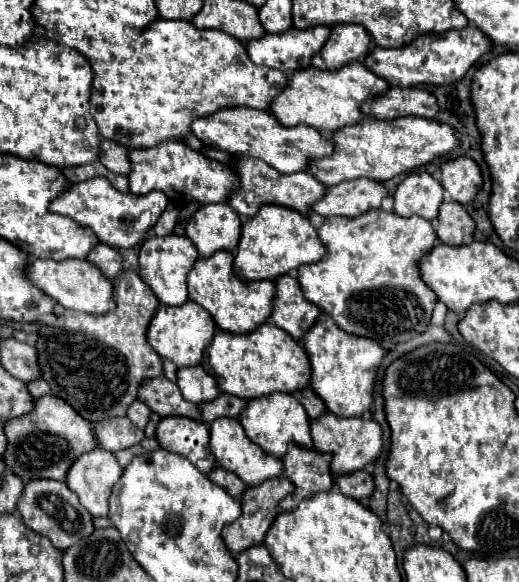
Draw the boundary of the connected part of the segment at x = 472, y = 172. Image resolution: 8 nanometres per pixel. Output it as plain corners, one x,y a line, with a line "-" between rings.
458,156
454,160
446,160
440,164
440,184
448,198
454,202
466,204
474,200
478,190
482,188
482,174
478,164
470,156

